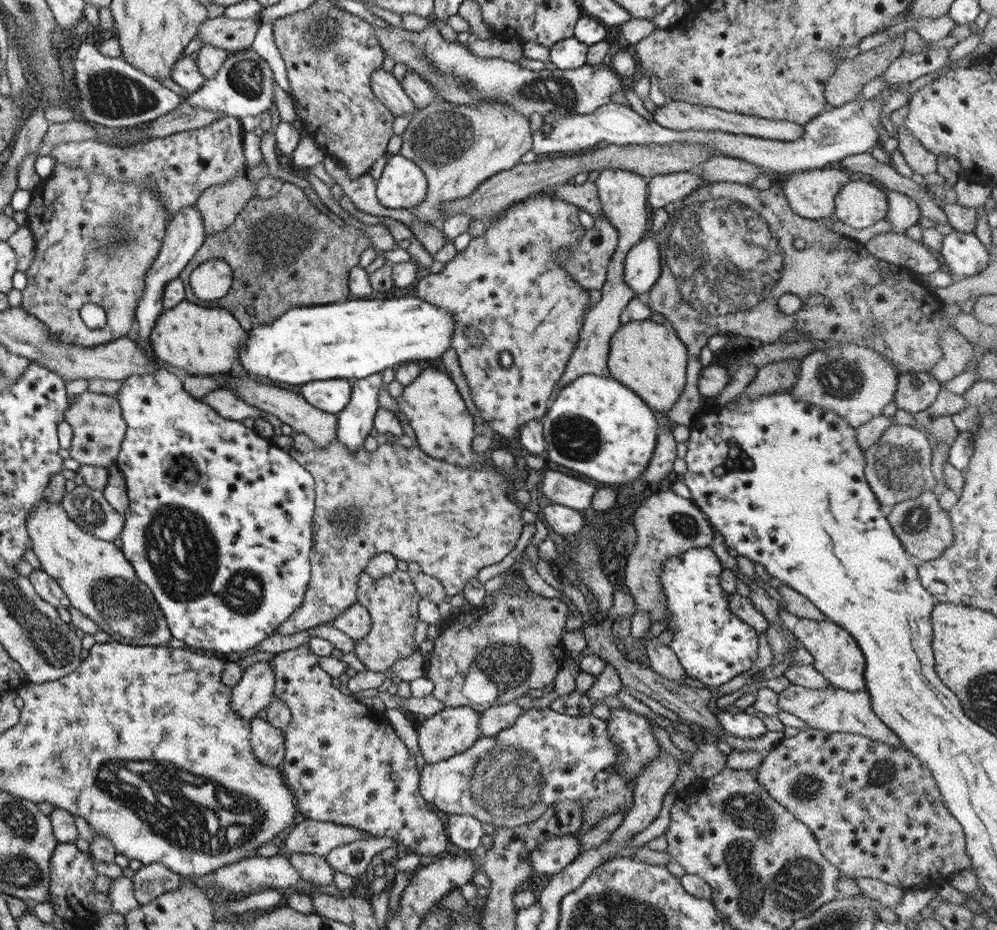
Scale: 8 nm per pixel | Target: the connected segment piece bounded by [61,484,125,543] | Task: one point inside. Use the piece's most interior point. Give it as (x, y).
(87, 507)

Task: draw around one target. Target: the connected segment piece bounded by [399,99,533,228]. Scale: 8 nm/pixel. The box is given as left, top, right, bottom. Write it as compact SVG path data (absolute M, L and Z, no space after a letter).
M444 99L417 109L410 117L410 123L401 134L402 146L400 154L415 162L427 176L428 193L426 198L408 211L418 220L435 227L441 227L441 204L451 200L463 199L472 194L488 177L497 175L512 168L520 162L523 154L533 147L533 134L530 132L530 117L513 109L512 105L502 101L486 101L482 105L452 104Z

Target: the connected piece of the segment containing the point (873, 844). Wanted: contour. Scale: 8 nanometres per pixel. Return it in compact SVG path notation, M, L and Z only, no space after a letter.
M808 727L800 730L792 737L783 738L774 746L761 765L754 771L755 777L766 789L766 792L777 800L784 808L787 808L798 820L802 821L816 837L821 853L834 868L844 877L850 878L876 878L885 884L896 886L900 889L916 889L918 886L931 885L935 880L944 880L957 872L971 868L971 858L967 853L966 837L962 825L952 816L952 813L944 804L940 789L934 780L931 770L924 766L911 752L907 746L901 744L899 747L852 733L834 733Z

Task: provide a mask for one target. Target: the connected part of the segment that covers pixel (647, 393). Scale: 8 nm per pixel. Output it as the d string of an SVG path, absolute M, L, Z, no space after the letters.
M652 319L621 324L610 339L607 362L611 377L630 388L652 411L668 412L680 400L687 384L687 348L672 326L659 324Z

